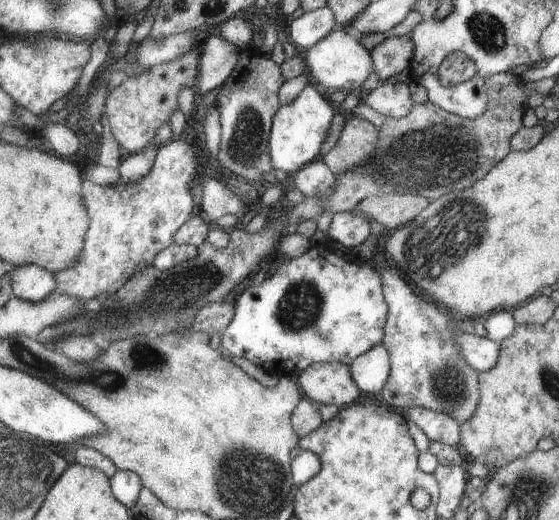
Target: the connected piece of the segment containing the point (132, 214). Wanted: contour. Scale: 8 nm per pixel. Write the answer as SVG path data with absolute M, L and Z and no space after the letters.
M171 139L159 146L152 169L133 184L101 185L84 182L86 211L90 221L84 245L73 266L54 272L56 291L73 295L80 303L105 293L116 293L134 268L151 265L157 256L174 243L173 237L192 216L191 182L199 164L195 144Z

